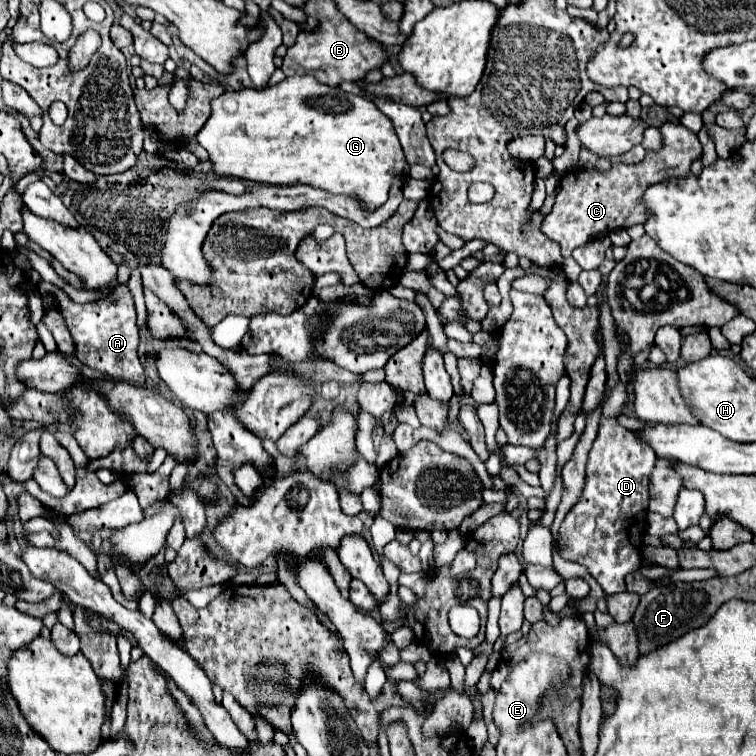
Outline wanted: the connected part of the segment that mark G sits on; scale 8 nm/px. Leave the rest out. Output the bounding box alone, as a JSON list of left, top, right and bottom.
[198,75,410,211]

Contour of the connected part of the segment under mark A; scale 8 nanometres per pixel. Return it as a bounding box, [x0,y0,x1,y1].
[54,289,146,383]

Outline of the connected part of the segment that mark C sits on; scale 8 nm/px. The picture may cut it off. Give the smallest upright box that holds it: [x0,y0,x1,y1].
[542,123,702,257]

